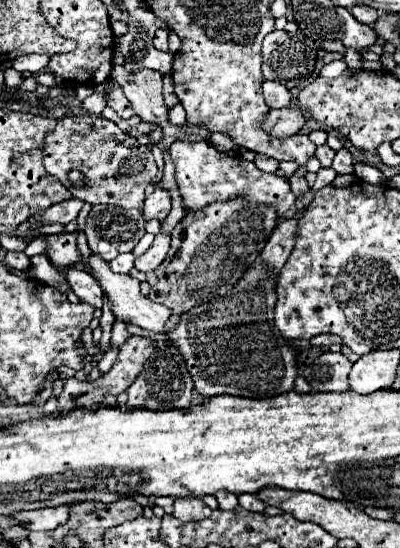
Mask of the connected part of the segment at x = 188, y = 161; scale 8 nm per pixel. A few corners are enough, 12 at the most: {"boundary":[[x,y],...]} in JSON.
{"boundary":[[176,140],[182,204],[200,210],[244,196],[282,214],[286,178],[208,142]]}

